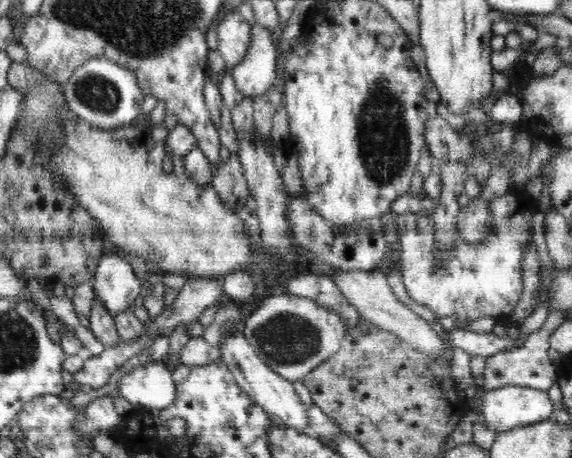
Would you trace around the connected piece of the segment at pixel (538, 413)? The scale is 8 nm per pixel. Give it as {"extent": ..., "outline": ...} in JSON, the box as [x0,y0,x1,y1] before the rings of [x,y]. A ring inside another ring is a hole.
{"extent":[481,386,554,432],"outline":[[[506,386],[492,391],[486,391],[483,397],[481,414],[485,421],[482,425],[487,427],[487,432],[506,432],[512,428],[522,428],[530,424],[540,424],[542,420],[550,420],[554,412],[554,402],[550,399],[548,391],[536,388],[522,388],[518,386]]]}

